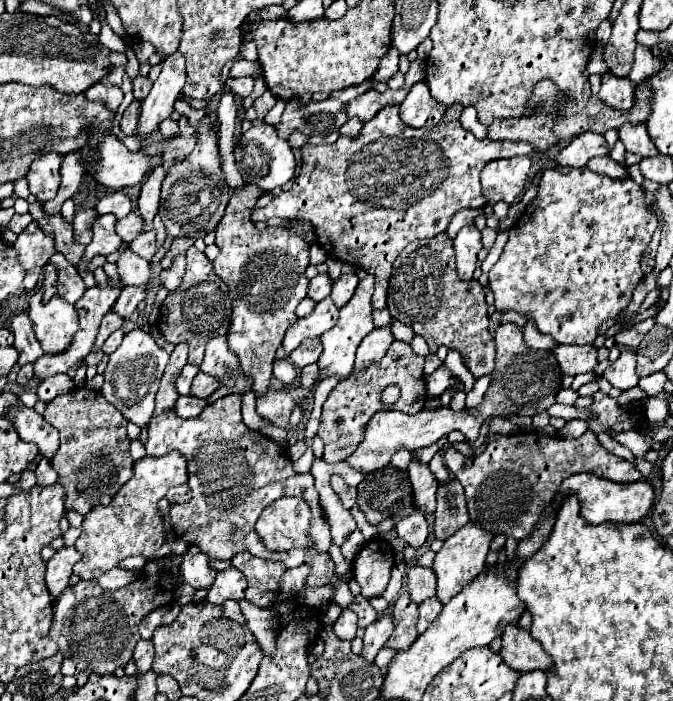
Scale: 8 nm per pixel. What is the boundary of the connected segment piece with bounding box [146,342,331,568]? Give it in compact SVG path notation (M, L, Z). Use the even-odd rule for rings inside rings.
M176 344L156 394L154 418L148 426L146 440L146 454L164 456L176 450L186 458L188 464L188 486L192 490L192 500L186 504L172 504L168 508L174 534L186 544L198 546L212 560L230 560L238 552L250 552L266 560L280 560L284 562L284 566L294 568L304 562L302 550L268 550L262 538L256 534L254 524L258 520L258 514L272 500L278 500L282 496L298 496L312 506L314 526L310 528L310 534L314 545L320 552L328 552L331 545L330 530L326 518L326 523L320 524L324 522L324 508L320 506L320 494L314 490L314 478L310 474L296 476L286 450L282 450L268 436L258 436L242 422L242 397L239 394L230 394L212 402L196 418L178 418L168 412L168 406L174 406L179 397L176 378L180 376L186 358L188 344ZM288 464L290 470L286 470Z

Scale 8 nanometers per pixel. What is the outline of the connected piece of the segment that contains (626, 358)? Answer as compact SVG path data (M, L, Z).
M622 350L618 360L612 362L612 366L602 374L614 388L628 390L638 384L638 374L636 374L636 352L632 350Z

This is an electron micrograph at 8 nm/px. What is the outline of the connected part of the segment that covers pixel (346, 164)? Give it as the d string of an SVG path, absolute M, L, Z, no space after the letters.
M384 106L370 122L366 122L356 138L340 136L334 144L314 146L304 144L300 150L300 174L292 188L280 192L264 208L252 210L252 222L266 222L270 218L304 218L310 220L316 232L316 242L330 258L354 264L376 276L376 288L372 295L374 308L386 308L388 280L392 264L398 254L418 238L432 238L444 232L452 216L462 208L482 208L484 198L480 190L480 172L486 162L494 158L514 158L522 154L534 154L536 150L524 142L502 140L478 140L466 132L460 122L440 122L428 128L410 128L398 118L398 106Z

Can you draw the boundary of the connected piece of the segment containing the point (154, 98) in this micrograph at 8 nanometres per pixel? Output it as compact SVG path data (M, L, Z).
M172 54L162 60L162 72L158 80L154 82L150 94L142 102L142 114L138 124L138 134L148 136L150 132L158 130L158 122L168 118L172 114L172 106L186 82L186 70L184 70L184 56Z

